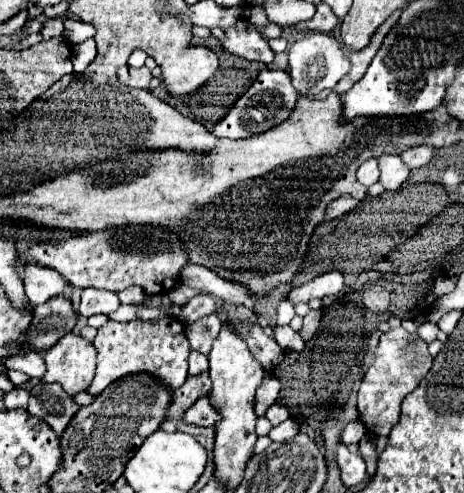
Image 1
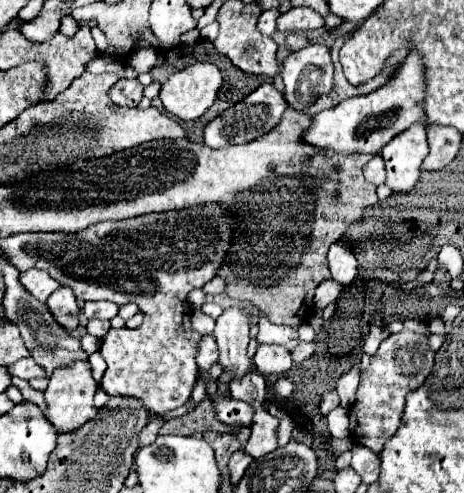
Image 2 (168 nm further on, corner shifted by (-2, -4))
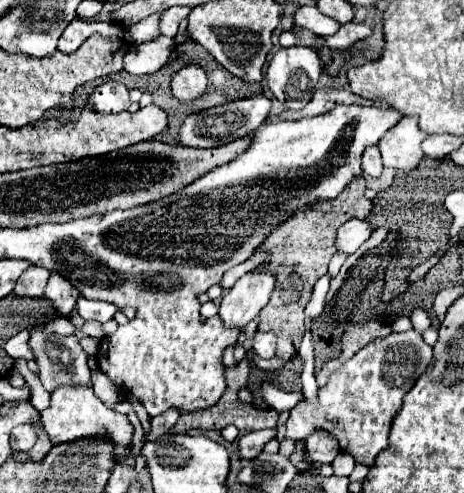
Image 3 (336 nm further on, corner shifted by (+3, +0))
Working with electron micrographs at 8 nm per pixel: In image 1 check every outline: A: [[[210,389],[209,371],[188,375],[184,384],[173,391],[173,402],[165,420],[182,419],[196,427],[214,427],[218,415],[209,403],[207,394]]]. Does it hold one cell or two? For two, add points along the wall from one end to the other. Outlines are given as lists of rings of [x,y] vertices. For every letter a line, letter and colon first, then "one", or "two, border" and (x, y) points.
A: two, border (206, 396), (200, 395), (182, 413), (182, 418)

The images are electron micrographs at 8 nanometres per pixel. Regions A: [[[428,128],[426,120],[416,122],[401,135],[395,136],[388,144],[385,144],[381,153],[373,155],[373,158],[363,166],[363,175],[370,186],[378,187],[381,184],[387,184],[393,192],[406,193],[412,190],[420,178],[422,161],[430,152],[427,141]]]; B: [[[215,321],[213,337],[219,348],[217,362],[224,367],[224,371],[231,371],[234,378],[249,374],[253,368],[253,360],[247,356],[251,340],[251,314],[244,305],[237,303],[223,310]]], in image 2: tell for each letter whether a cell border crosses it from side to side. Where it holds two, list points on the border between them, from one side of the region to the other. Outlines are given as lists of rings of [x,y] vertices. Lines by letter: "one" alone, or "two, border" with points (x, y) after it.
A: two, border (381, 153), (386, 175), (385, 183)
B: one

